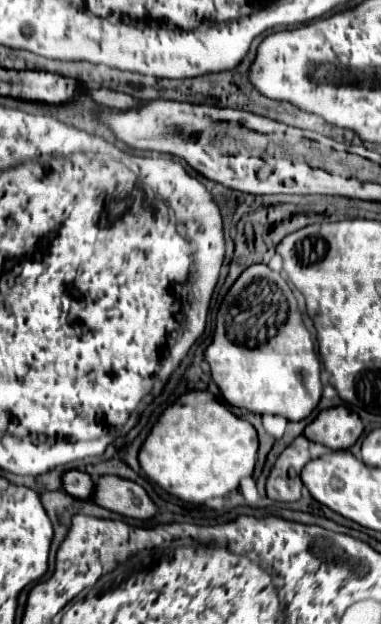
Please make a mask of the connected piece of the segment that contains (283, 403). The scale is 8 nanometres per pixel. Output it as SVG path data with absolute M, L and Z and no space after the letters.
M267 265L247 267L223 297L211 345L205 349L205 361L211 367L211 379L223 399L233 407L245 407L251 413L281 415L289 421L301 421L311 415L321 399L321 365L313 353L311 333L303 325L297 301L285 279Z

